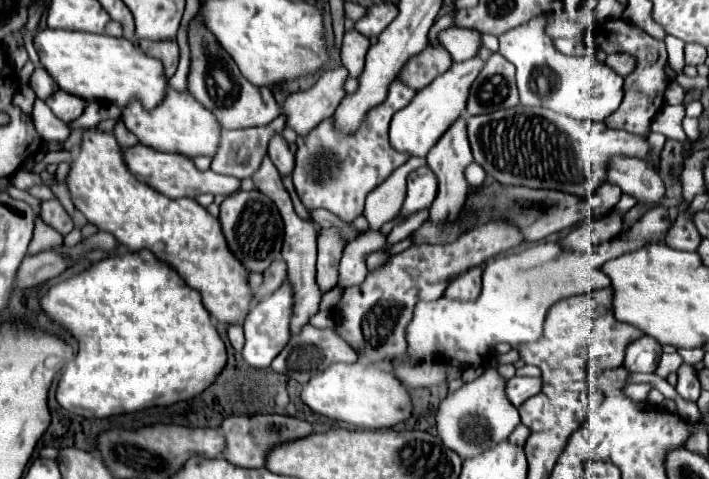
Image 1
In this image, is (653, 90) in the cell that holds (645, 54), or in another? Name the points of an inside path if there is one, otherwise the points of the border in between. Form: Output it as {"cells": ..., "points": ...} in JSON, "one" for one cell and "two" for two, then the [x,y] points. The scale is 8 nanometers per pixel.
{"cells":"one","points":[[640,72]]}

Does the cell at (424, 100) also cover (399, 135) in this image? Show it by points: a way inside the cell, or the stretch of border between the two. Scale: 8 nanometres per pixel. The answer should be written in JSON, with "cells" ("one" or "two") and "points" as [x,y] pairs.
{"cells":"one","points":[[405,117]]}

